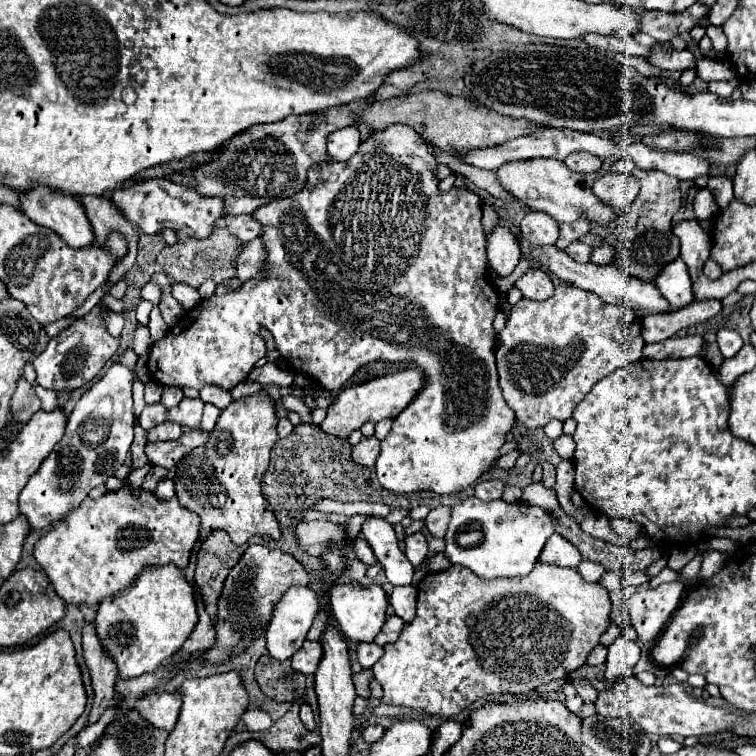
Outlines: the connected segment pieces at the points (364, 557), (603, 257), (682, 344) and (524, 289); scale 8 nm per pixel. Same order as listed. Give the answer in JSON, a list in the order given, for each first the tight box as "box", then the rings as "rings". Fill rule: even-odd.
[{"box":[353,539,377,565],"rings":[[[355,539],[355,543],[353,543],[353,555],[361,561],[361,563],[365,563],[365,565],[375,565],[377,561],[375,561],[375,555],[371,553],[371,547],[369,547],[369,543],[365,541],[365,539]]]},{"box":[591,245,613,265],"rings":[[[601,245],[601,247],[593,249],[591,261],[599,263],[599,265],[611,265],[613,263],[613,249],[609,245]]]},{"box":[643,335,703,359],"rings":[[[689,335],[689,337],[671,337],[661,343],[651,343],[645,345],[643,357],[645,359],[685,359],[685,357],[695,357],[701,353],[703,345],[701,335]]]},{"box":[515,269,553,301],"rings":[[[531,269],[523,277],[515,281],[515,287],[521,291],[523,299],[533,299],[533,301],[545,301],[553,293],[553,283],[547,277],[543,269]]]}]

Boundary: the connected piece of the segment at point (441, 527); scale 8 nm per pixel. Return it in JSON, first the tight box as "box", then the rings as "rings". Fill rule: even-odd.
{"box":[425,507,451,537],"rings":[[[435,507],[435,509],[429,511],[429,515],[425,519],[425,525],[427,525],[427,529],[433,537],[443,537],[445,531],[447,531],[449,519],[451,519],[451,509],[449,507]]]}

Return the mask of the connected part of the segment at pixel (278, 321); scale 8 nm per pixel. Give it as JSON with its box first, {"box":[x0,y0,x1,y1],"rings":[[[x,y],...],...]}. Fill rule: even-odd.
{"box":[149,125,515,495],"rings":[[[391,125],[387,131],[371,133],[369,139],[365,139],[359,147],[359,151],[345,163],[327,161],[319,167],[315,165],[309,171],[309,181],[305,189],[299,195],[293,195],[289,199],[277,199],[271,201],[255,211],[255,219],[263,225],[263,243],[267,247],[267,271],[259,277],[243,283],[239,289],[225,293],[225,295],[213,295],[211,299],[203,299],[199,307],[187,311],[183,319],[173,325],[167,335],[153,343],[149,351],[149,373],[151,377],[161,385],[177,385],[177,387],[193,387],[203,389],[205,385],[217,385],[221,389],[231,391],[235,385],[247,379],[253,365],[265,355],[263,339],[259,339],[259,327],[265,327],[273,333],[277,341],[277,349],[281,351],[283,361],[291,371],[303,371],[307,369],[307,375],[311,375],[315,381],[319,381],[327,391],[341,389],[343,383],[357,371],[361,365],[367,365],[369,361],[411,361],[423,371],[427,371],[427,385],[423,391],[415,397],[415,401],[401,411],[393,419],[393,427],[389,435],[381,441],[381,453],[375,463],[377,479],[379,483],[393,491],[393,493],[415,493],[415,491],[433,491],[437,495],[451,495],[459,493],[467,487],[471,487],[489,467],[499,459],[499,449],[505,443],[505,435],[511,431],[515,423],[515,413],[507,407],[499,383],[497,383],[497,367],[495,367],[495,329],[493,319],[499,311],[499,297],[493,285],[485,277],[485,235],[481,225],[481,201],[479,195],[473,191],[457,191],[451,189],[447,193],[437,191],[435,181],[435,157],[429,151],[429,145],[407,125]],[[319,177],[337,177],[335,181],[319,181]]]}

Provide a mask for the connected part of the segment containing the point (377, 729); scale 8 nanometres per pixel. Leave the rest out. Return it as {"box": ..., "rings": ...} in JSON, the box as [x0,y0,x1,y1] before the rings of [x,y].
{"box":[361,725,385,743],"rings":[[[367,725],[365,729],[363,729],[363,733],[361,733],[361,737],[363,737],[363,741],[365,743],[375,743],[375,741],[379,741],[381,737],[383,737],[383,733],[385,733],[385,729],[381,727],[381,725]]]}

